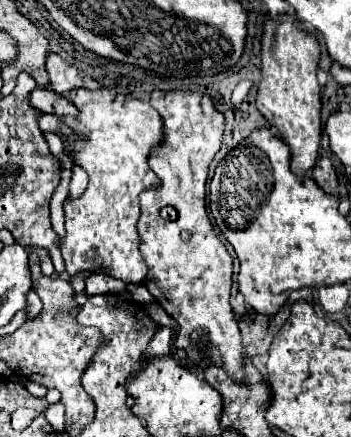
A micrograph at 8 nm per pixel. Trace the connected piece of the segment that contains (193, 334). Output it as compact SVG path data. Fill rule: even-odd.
M153 91L151 105L163 117L165 141L149 159L151 169L161 179L161 187L141 193L141 217L137 231L141 237L139 249L149 265L145 287L179 323L181 333L175 347L187 353L187 359L197 371L217 365L223 367L237 383L245 383L245 353L229 303L233 259L227 253L227 247L213 233L205 211L205 181L209 165L221 147L225 117L215 111L207 95L193 91ZM167 205L175 207L177 221L161 219L159 211Z

